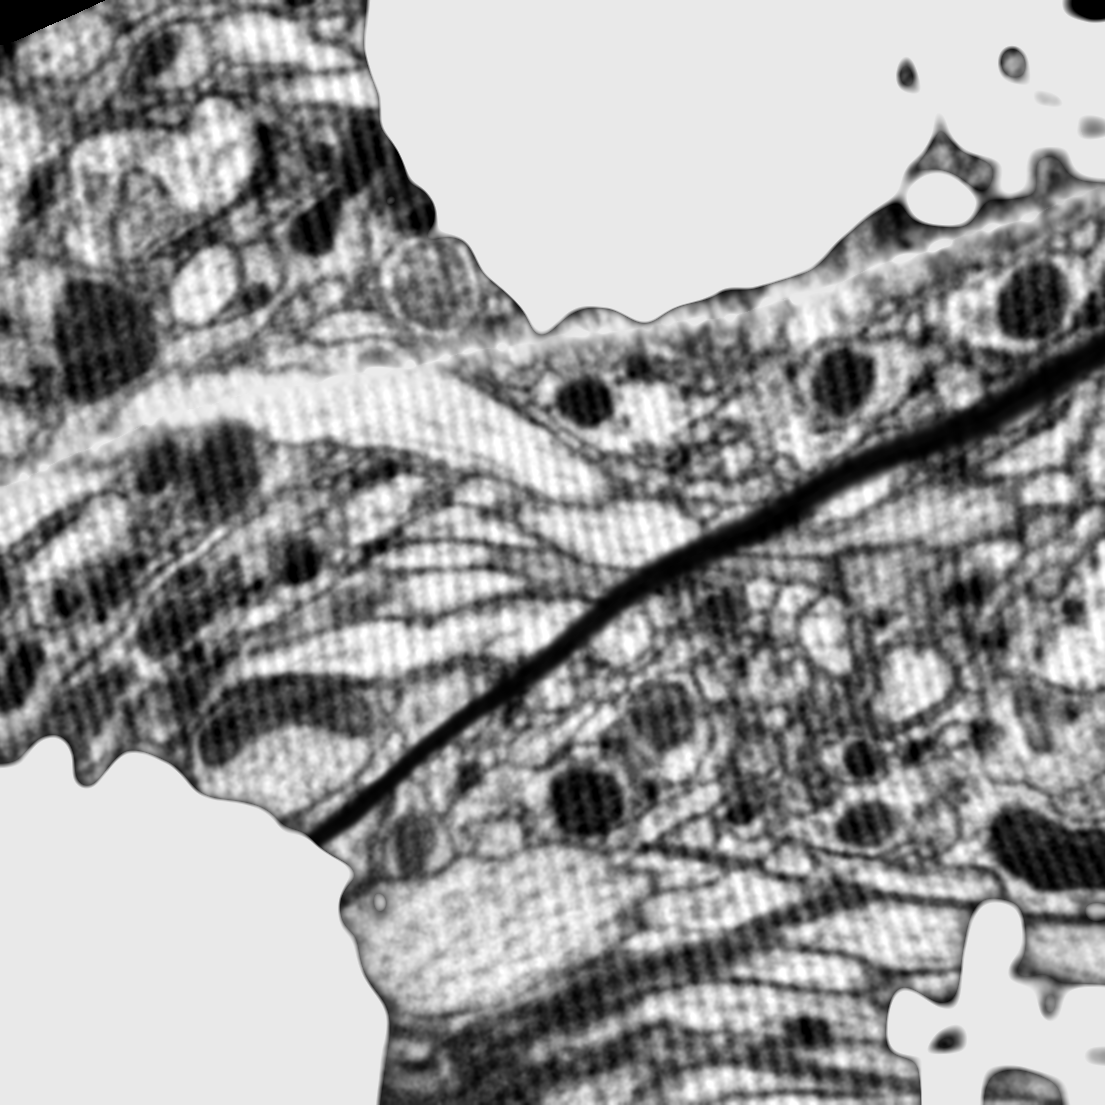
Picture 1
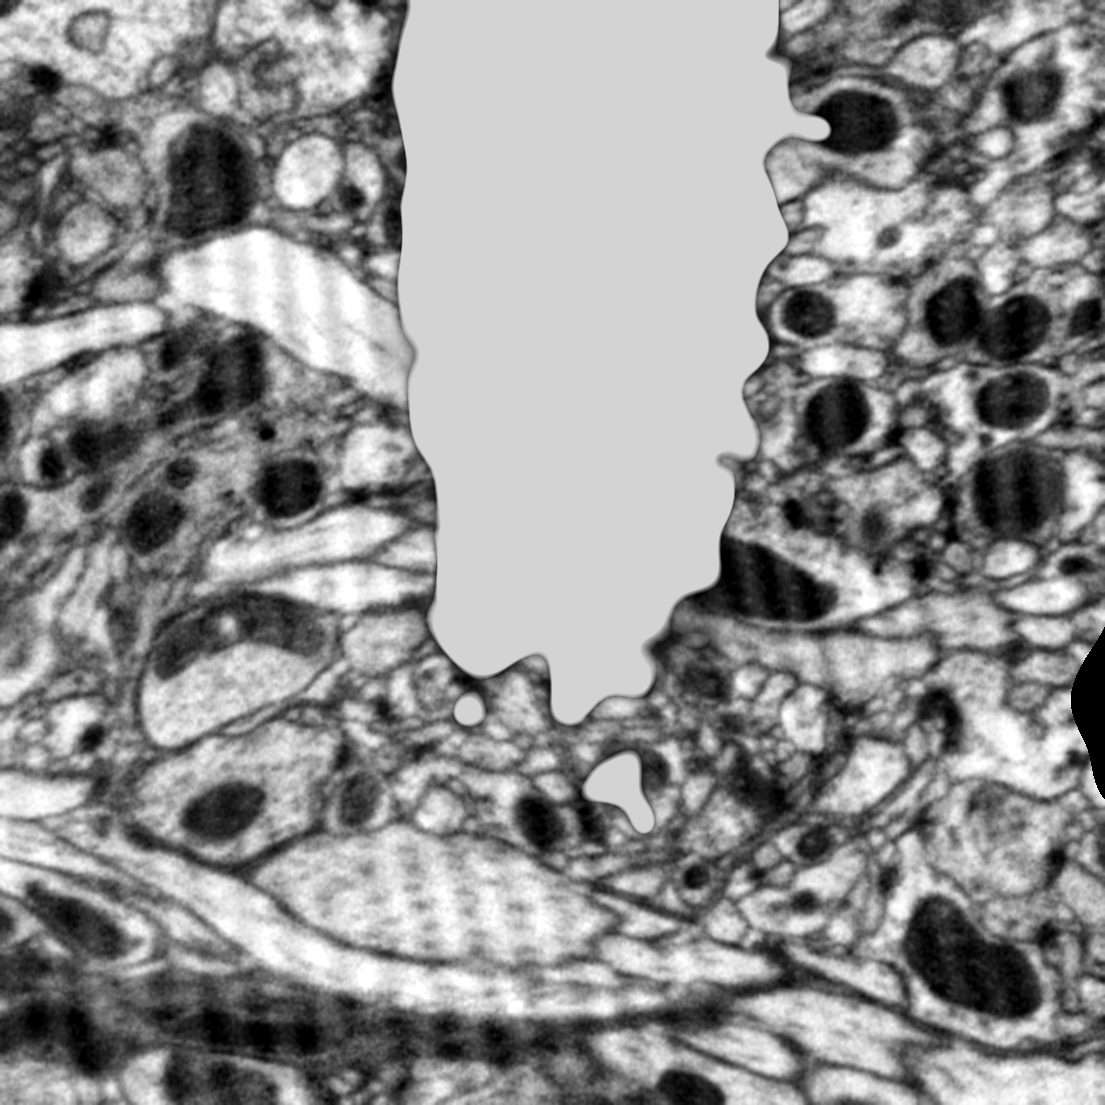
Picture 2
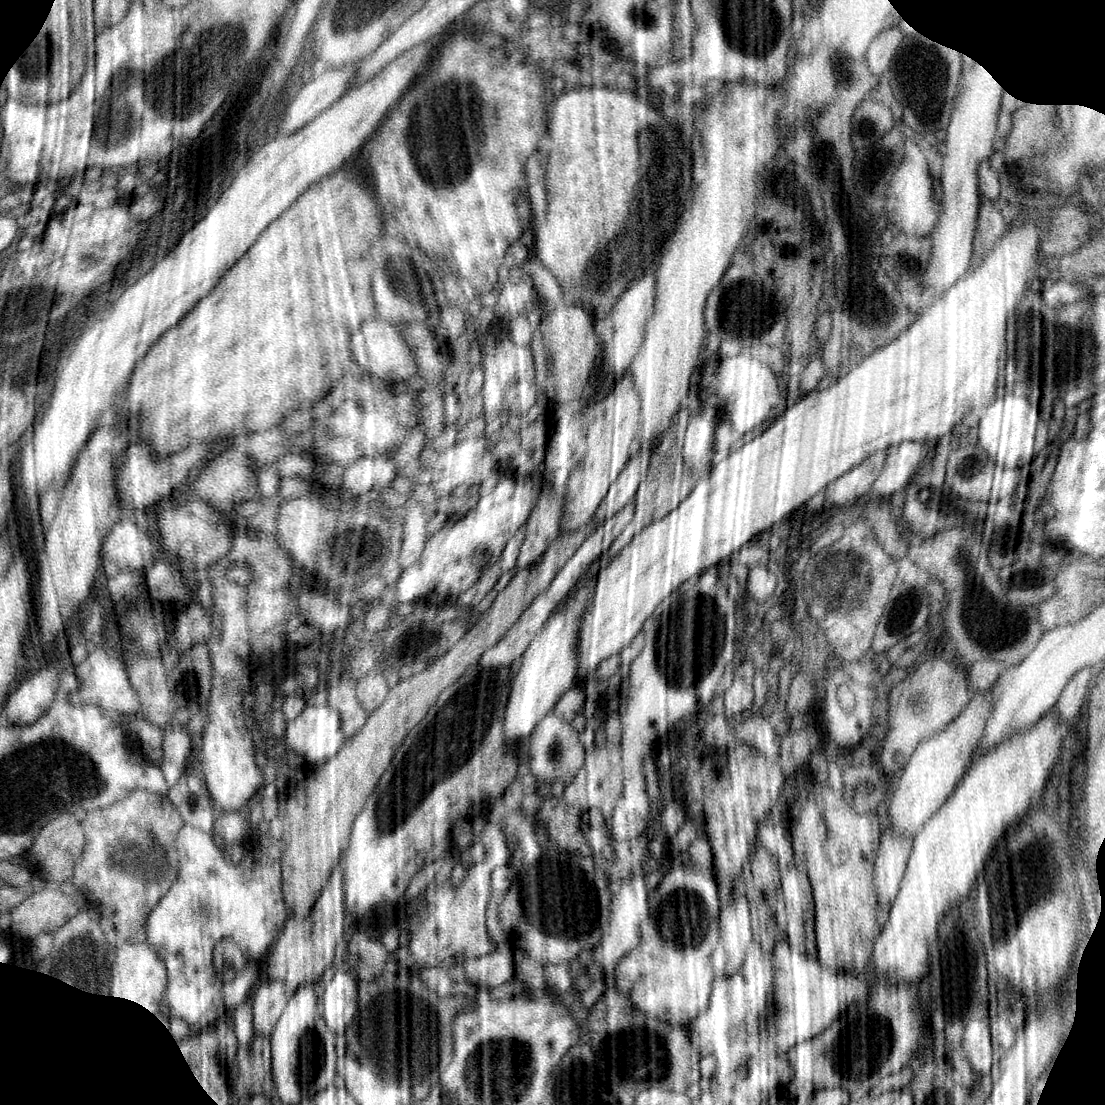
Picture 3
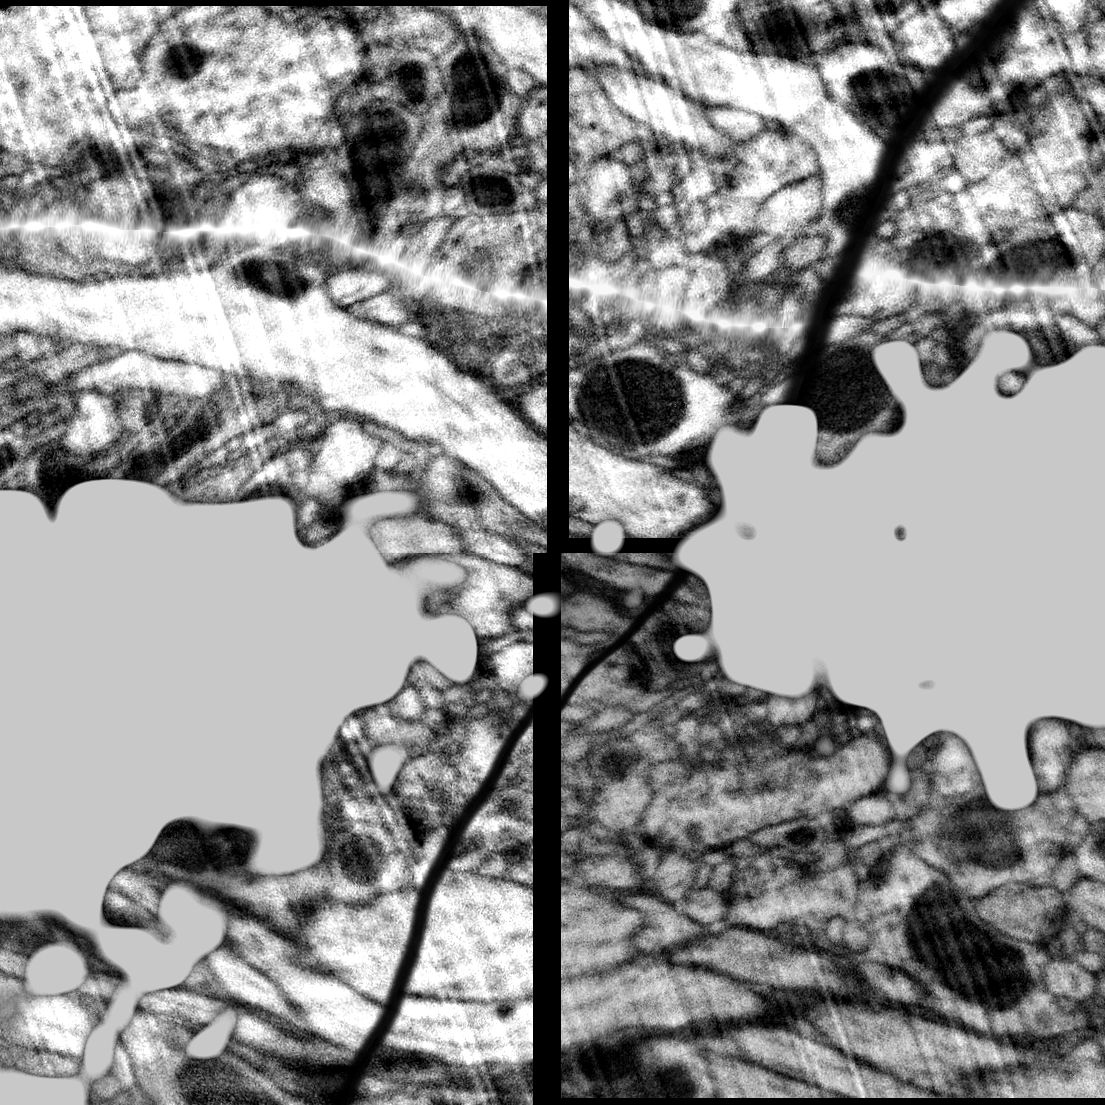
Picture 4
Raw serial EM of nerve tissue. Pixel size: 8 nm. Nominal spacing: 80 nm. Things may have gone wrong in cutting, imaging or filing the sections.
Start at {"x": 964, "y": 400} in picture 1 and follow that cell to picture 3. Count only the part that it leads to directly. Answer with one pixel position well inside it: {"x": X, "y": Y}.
{"x": 485, "y": 974}

